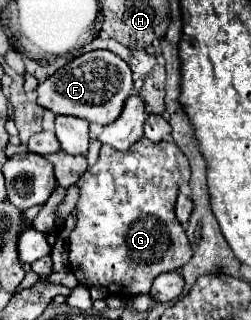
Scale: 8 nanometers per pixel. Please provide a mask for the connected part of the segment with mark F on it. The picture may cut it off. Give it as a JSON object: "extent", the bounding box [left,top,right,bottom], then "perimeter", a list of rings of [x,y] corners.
{"extent":[36,49,134,125],"perimeter":[[[98,49],[72,59],[50,79],[40,83],[36,93],[38,93],[38,105],[42,105],[44,109],[82,117],[98,125],[110,125],[120,117],[132,87],[134,87],[134,81],[132,81],[132,71],[128,63],[124,63],[124,59],[120,59],[116,53]]]}

